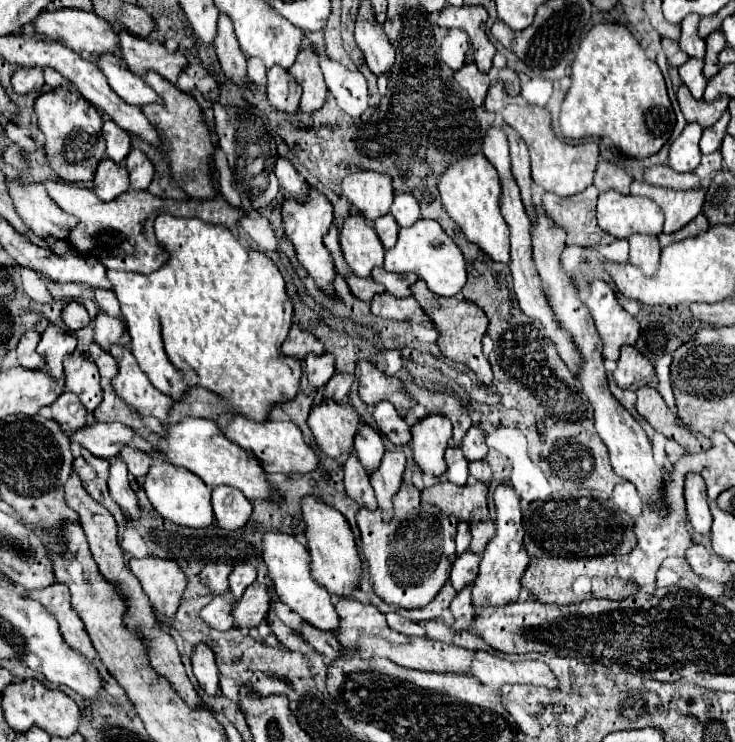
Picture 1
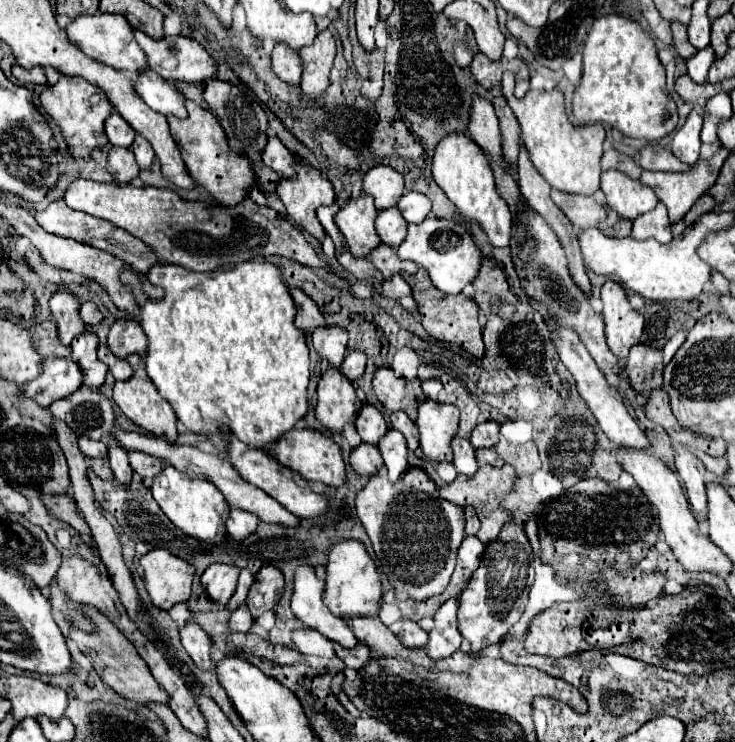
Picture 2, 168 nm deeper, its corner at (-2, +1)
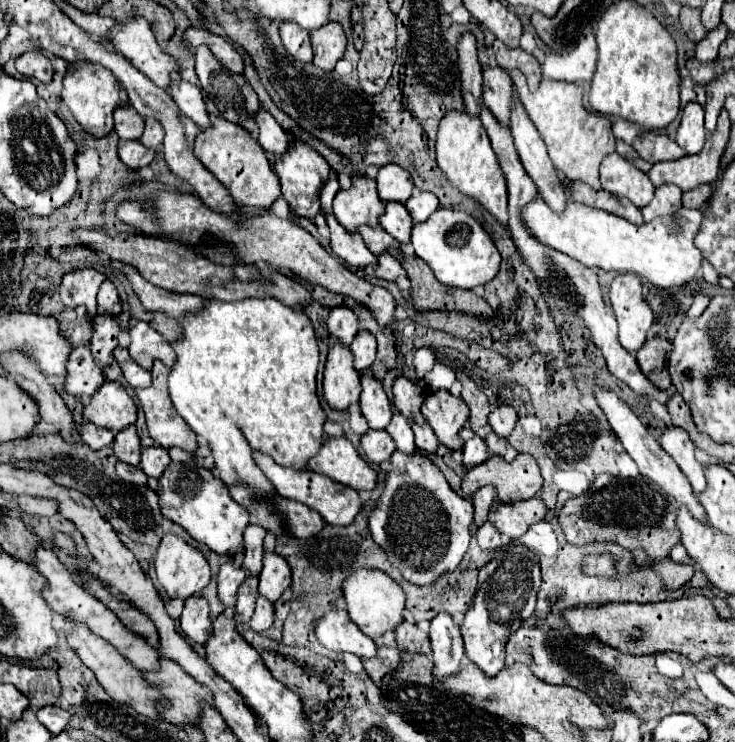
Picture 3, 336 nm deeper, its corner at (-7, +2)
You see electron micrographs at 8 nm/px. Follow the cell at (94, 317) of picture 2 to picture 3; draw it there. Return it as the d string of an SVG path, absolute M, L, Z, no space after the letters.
M105 280L99 288L97 294L97 302L99 302L99 312L109 312L109 314L119 314L121 312L121 300L117 294L117 288L111 280Z

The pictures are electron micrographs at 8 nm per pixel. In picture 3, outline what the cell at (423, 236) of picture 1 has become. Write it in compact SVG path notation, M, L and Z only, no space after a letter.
M447 208L435 210L427 222L413 224L411 232L413 252L429 264L435 278L445 286L455 288L475 288L491 282L501 264L501 254L495 248L491 236L481 228L481 224L465 212L455 212Z

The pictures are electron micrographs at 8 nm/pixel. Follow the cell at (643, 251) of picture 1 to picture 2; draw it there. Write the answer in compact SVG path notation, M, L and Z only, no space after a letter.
M658 203L656 209L652 209L650 213L644 213L642 217L638 217L632 225L632 237L640 239L640 241L642 239L656 239L662 245L672 241L666 207L662 203Z

